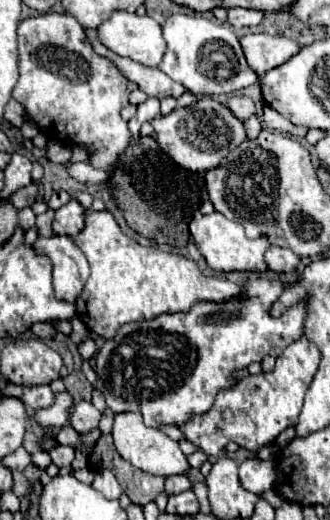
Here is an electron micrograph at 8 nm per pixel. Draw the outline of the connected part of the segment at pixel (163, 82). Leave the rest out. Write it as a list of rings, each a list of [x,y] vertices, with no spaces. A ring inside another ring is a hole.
[[[87,30],[87,38],[91,40],[93,48],[97,54],[113,60],[113,64],[135,84],[139,84],[139,88],[143,92],[147,92],[149,96],[155,96],[155,98],[167,98],[167,96],[173,96],[173,98],[179,98],[185,94],[185,86],[171,80],[167,74],[163,74],[159,68],[149,68],[149,66],[143,66],[143,64],[137,64],[129,58],[121,58],[117,54],[113,54],[109,48],[105,48],[99,40],[97,40],[97,32],[95,30]]]

